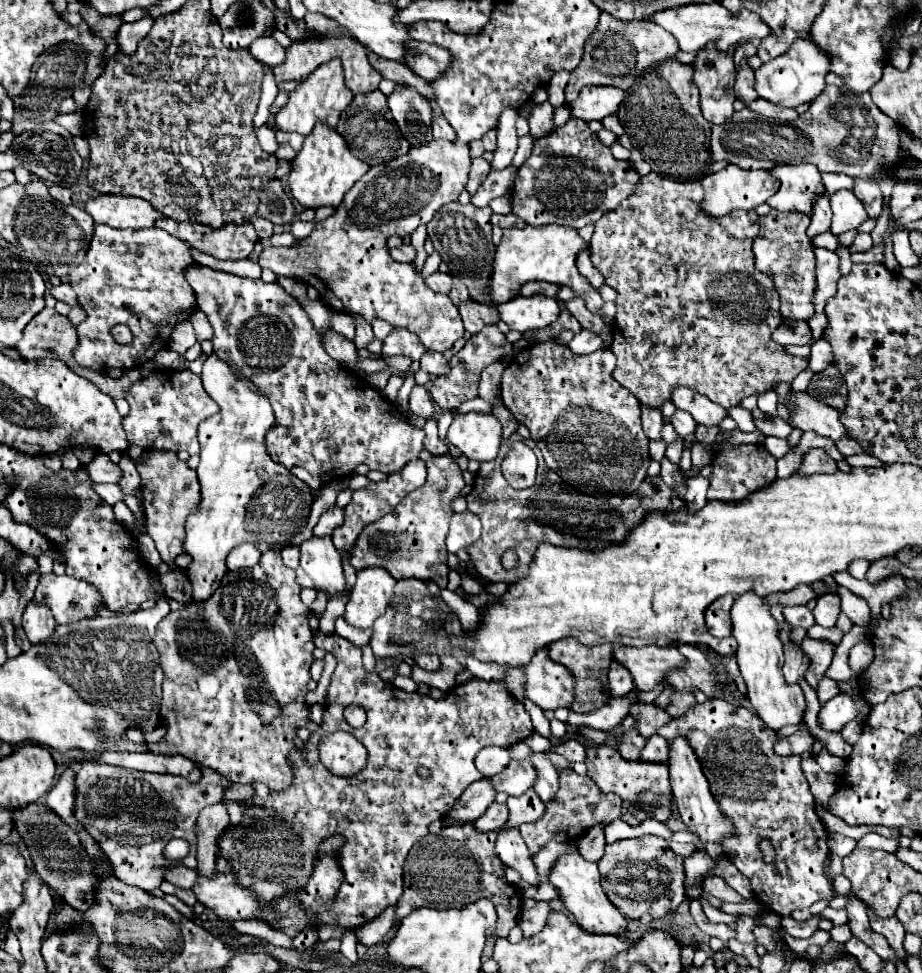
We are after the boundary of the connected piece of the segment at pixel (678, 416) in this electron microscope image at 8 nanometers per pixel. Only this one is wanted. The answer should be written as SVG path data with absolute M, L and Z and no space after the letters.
M676 410L676 412L672 414L672 418L670 418L670 424L672 424L674 430L678 432L678 436L682 436L682 438L686 438L686 436L690 436L690 434L696 432L696 422L694 422L694 418L692 418L688 412L684 412L684 410Z

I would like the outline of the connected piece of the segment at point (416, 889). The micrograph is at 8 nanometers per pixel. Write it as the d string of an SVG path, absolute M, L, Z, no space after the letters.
M468 822L460 826L448 826L440 834L426 834L420 842L416 842L404 860L404 894L396 904L394 922L400 922L414 908L464 908L478 898L488 898L494 902L498 912L494 936L506 938L508 932L518 924L522 912L522 894L506 880L506 866L500 862L500 858L496 858L496 834L498 832L480 834Z

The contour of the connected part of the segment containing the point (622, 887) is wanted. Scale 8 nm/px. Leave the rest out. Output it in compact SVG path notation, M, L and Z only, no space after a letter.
M642 836L642 838L630 838L630 840L618 840L610 846L606 846L606 854L598 862L600 874L602 874L602 888L610 902L628 918L642 918L642 914L650 914L652 918L664 918L668 912L676 910L682 900L686 898L684 890L684 866L682 866L682 856L674 854L670 846L666 846L664 838L658 836Z

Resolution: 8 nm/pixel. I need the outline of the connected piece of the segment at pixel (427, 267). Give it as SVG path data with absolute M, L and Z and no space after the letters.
M436 250L426 258L424 268L422 268L422 278L428 278L428 274L434 274L440 266L440 254L436 254Z

